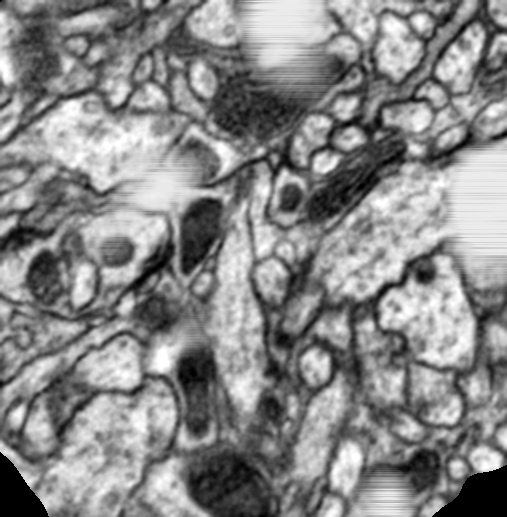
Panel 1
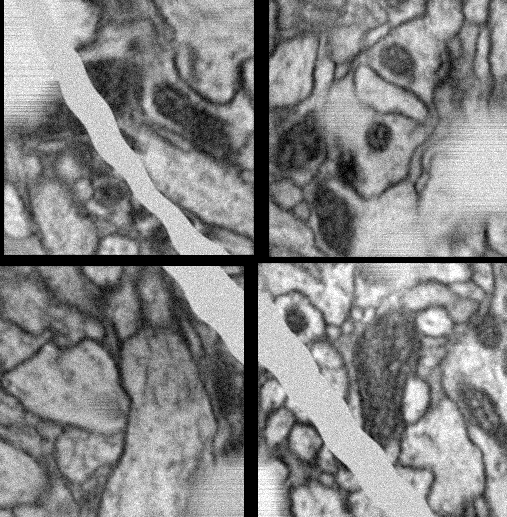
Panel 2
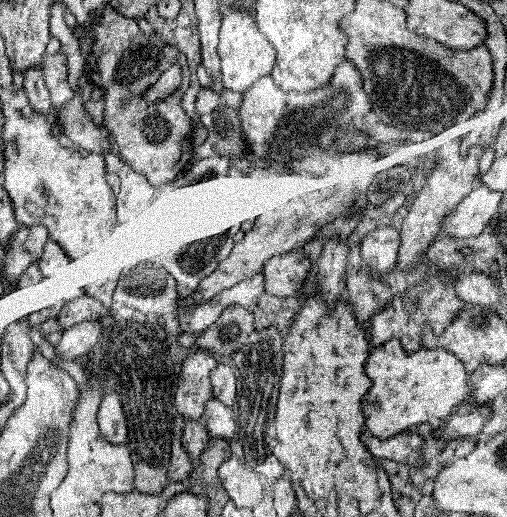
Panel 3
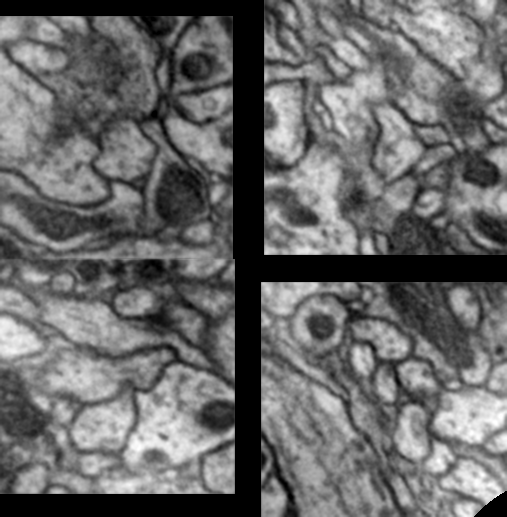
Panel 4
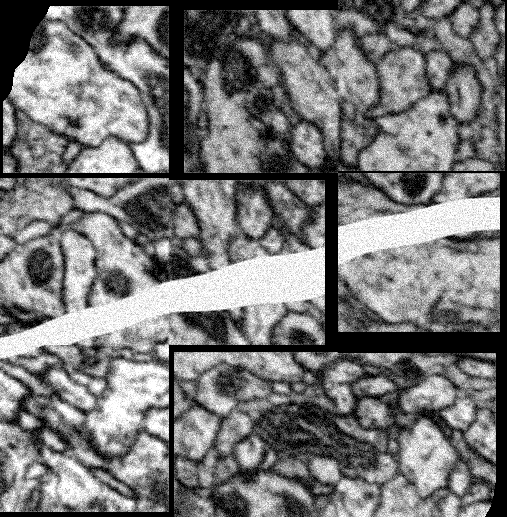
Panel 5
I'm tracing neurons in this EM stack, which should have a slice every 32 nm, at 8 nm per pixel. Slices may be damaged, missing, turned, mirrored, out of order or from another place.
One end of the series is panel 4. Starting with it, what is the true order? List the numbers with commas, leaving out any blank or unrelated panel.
4, 5, 2, 1, 3

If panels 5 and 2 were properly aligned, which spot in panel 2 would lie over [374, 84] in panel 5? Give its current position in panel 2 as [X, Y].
[18, 323]

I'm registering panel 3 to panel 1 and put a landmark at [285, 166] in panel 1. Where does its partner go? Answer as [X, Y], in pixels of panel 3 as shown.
[201, 345]

